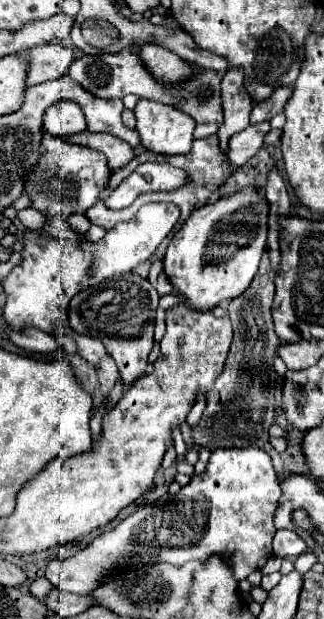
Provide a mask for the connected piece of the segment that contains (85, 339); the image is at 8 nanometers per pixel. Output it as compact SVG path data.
M73 333L73 339L77 341L79 355L85 361L89 361L91 365L97 365L107 355L107 351L105 351L105 347L103 347L103 343L99 339L93 339L93 337L81 335L81 333Z

